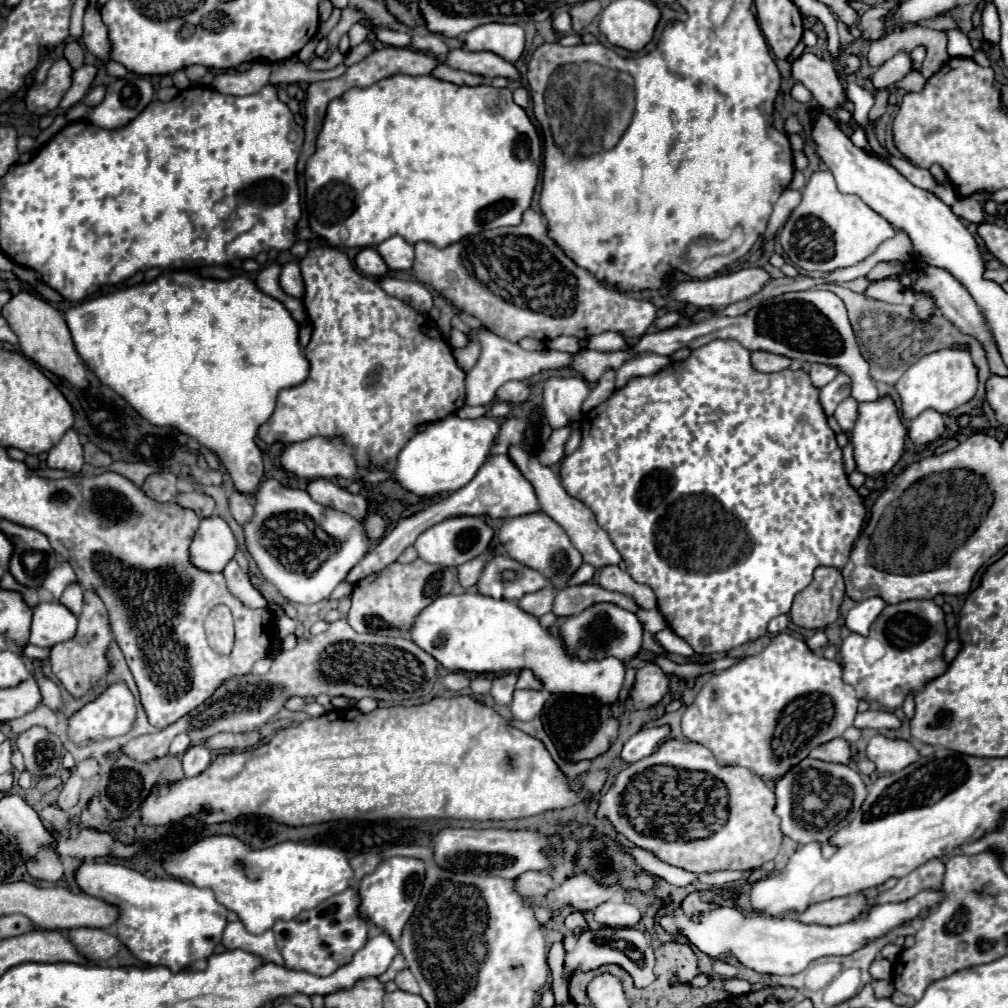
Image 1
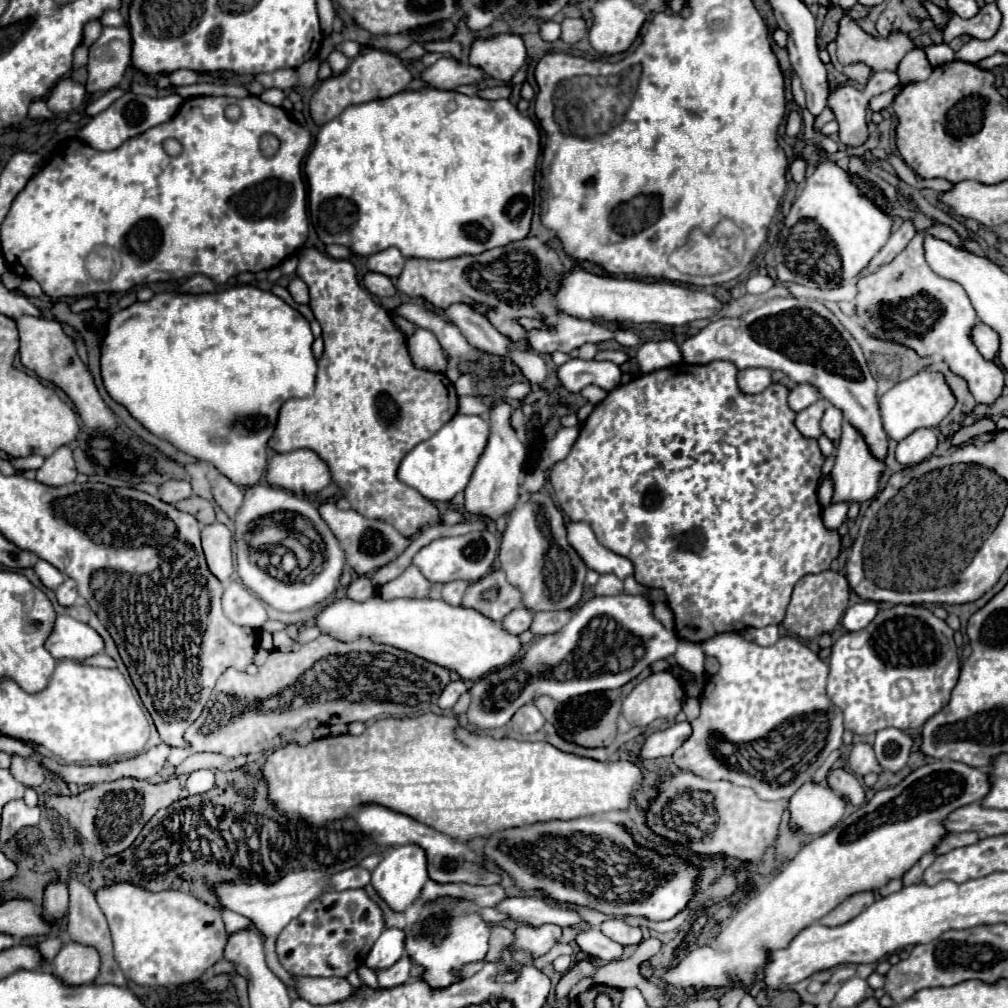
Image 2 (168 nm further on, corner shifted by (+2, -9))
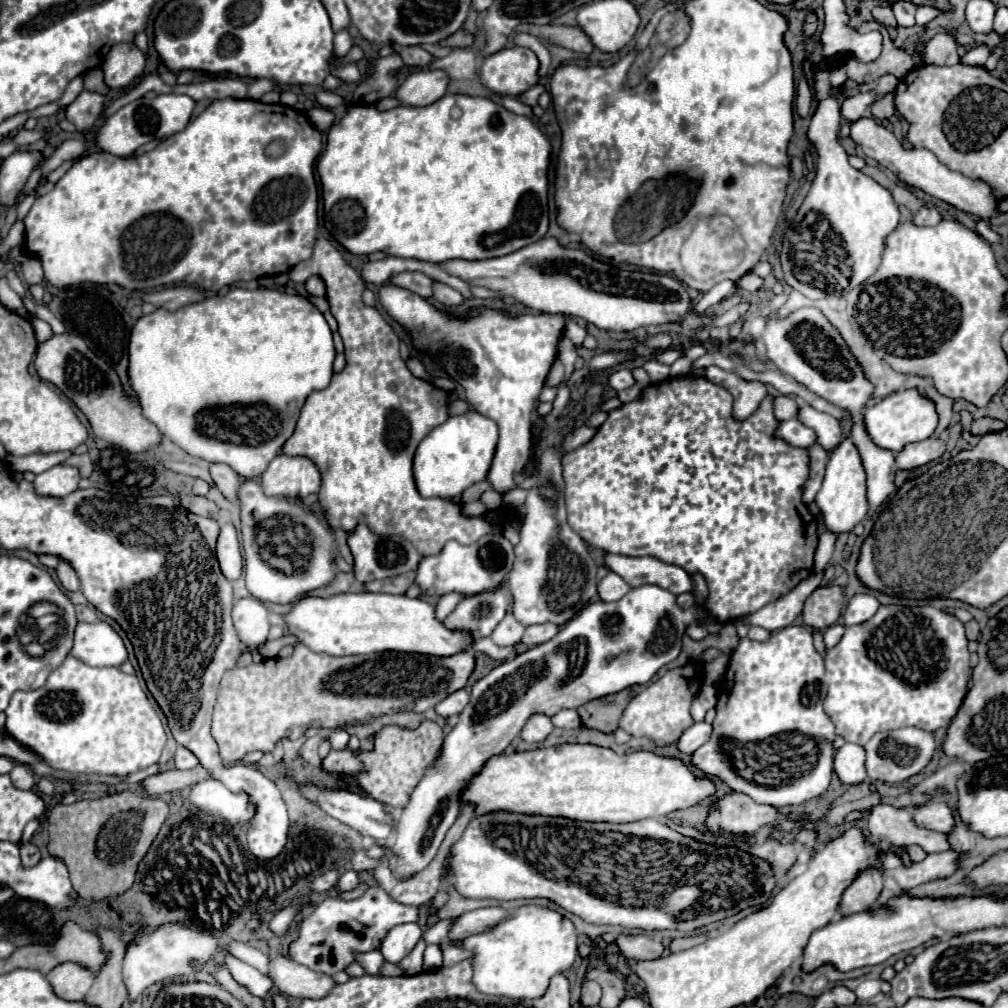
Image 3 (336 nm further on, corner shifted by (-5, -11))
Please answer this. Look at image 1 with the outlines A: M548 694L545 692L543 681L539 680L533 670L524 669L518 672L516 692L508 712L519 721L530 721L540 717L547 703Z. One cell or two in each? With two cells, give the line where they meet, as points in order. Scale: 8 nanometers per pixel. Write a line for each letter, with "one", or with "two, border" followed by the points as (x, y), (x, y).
A: two, border (516, 689), (529, 688), (544, 691)

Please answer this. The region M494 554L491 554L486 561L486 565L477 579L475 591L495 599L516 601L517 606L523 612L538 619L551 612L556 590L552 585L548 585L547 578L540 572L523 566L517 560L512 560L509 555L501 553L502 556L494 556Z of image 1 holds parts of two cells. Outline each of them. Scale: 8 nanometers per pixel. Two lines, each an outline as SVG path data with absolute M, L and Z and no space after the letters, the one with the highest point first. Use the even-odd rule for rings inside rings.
M509 555L489 556L474 588L491 598L517 601L522 596L542 590L547 578L531 568L512 560Z
M546 585L542 590L522 596L522 598L516 601L516 604L523 612L527 612L527 614L531 614L531 616L539 619L539 617L552 611L555 595L556 590L554 587Z

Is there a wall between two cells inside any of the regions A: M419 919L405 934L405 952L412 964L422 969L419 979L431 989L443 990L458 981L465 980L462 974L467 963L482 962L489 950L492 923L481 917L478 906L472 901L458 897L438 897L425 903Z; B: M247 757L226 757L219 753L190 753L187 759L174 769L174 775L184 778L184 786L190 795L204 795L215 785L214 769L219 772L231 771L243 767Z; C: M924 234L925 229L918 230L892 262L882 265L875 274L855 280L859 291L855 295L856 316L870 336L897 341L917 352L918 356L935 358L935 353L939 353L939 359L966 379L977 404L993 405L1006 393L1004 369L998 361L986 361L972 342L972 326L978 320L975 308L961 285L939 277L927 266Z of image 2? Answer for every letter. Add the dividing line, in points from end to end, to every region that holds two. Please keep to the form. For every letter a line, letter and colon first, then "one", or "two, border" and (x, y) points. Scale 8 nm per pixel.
A: one
B: two, border (213, 770), (211, 768), (199, 768), (192, 770), (184, 778)
C: one

